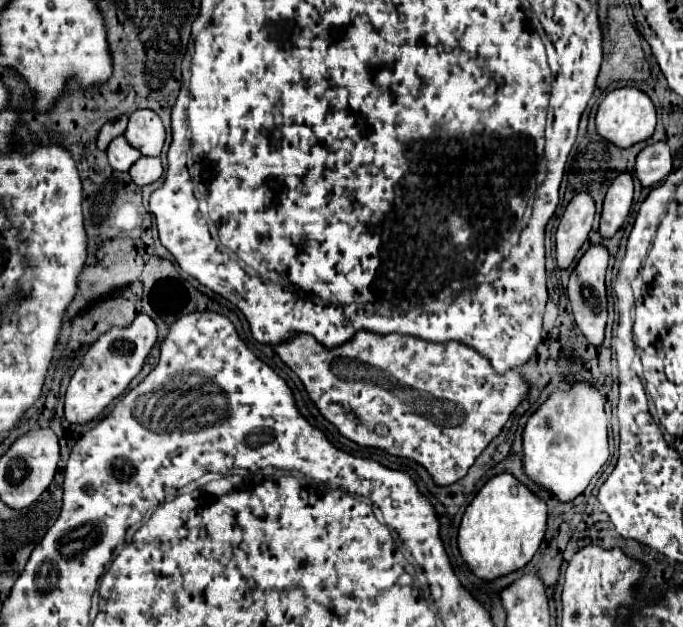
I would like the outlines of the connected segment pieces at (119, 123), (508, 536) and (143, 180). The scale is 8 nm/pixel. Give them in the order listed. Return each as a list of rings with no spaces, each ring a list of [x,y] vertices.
[[[121,116],[117,118],[115,122],[107,122],[101,132],[99,132],[99,138],[97,138],[97,148],[99,150],[105,150],[109,146],[109,142],[121,134],[125,134],[127,130],[127,116]]]
[[[511,474],[491,478],[475,496],[459,526],[457,546],[459,554],[477,578],[497,580],[521,570],[539,550],[545,534],[547,504],[537,498],[527,486],[517,482]]]
[[[143,156],[137,164],[133,164],[133,168],[129,170],[133,182],[137,186],[147,186],[147,184],[153,184],[161,178],[163,174],[163,168],[161,168],[161,160],[159,158],[147,158]]]

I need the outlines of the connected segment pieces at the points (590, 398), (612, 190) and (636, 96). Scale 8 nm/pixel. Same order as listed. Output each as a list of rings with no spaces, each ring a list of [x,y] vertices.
[[[587,382],[571,386],[569,392],[553,392],[523,430],[523,472],[559,502],[571,502],[581,496],[607,458],[607,416],[603,398],[597,388]]]
[[[623,172],[613,180],[613,184],[605,194],[599,226],[599,234],[603,238],[613,238],[621,230],[621,226],[629,216],[631,202],[633,202],[633,180],[631,174]]]
[[[619,88],[605,94],[597,110],[597,132],[603,140],[617,148],[631,148],[633,144],[645,142],[655,132],[655,106],[647,94],[637,88]]]

